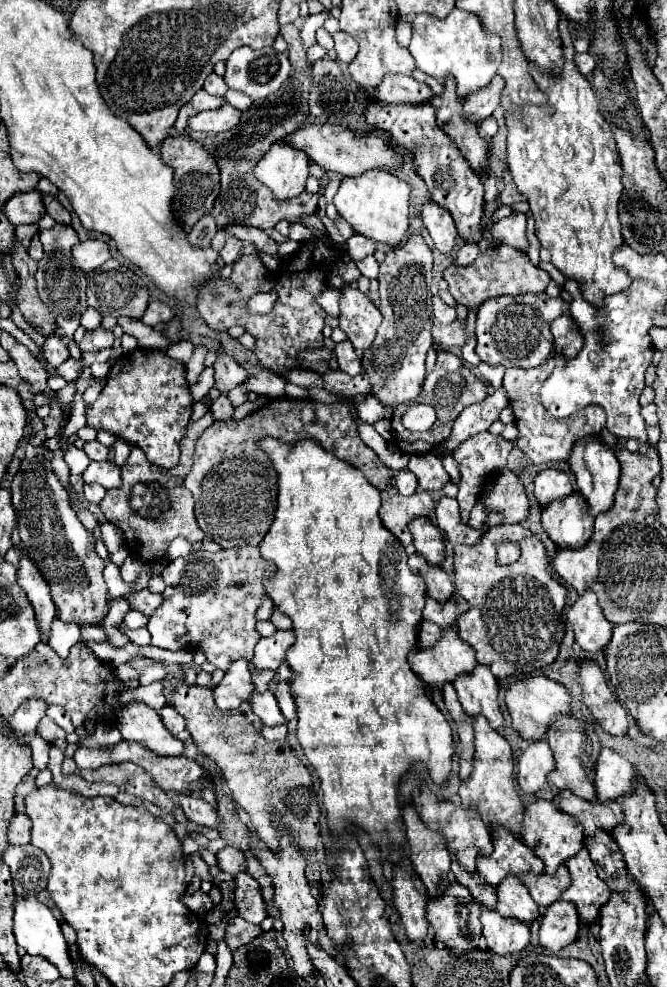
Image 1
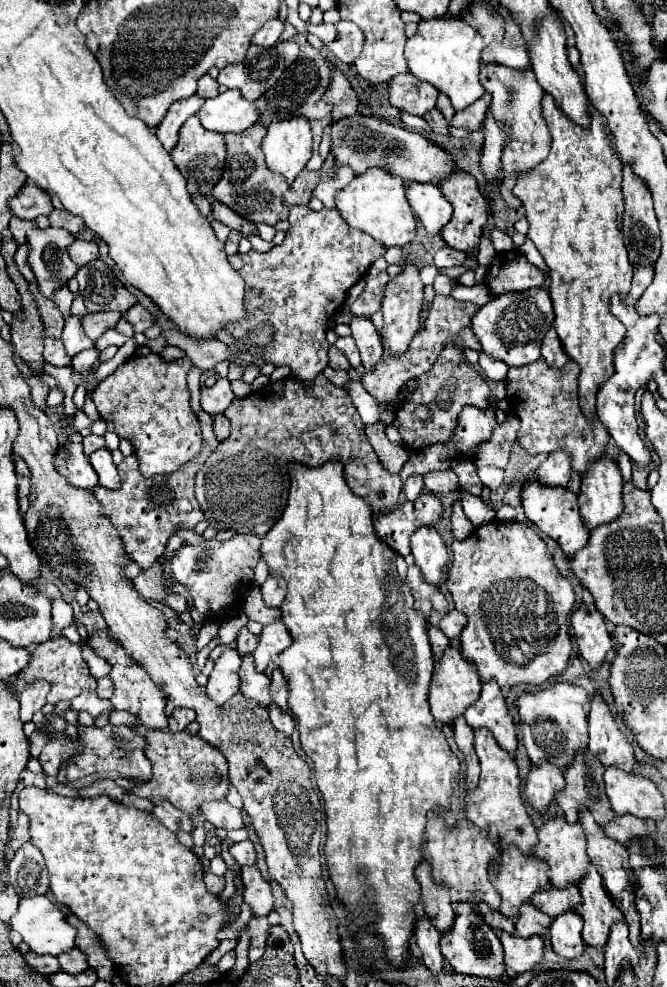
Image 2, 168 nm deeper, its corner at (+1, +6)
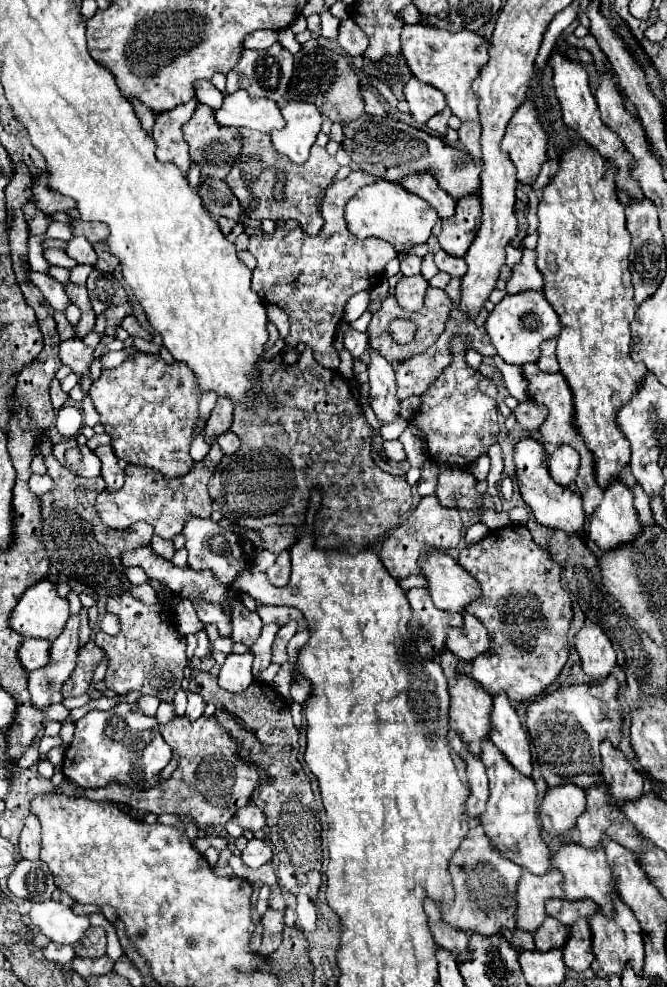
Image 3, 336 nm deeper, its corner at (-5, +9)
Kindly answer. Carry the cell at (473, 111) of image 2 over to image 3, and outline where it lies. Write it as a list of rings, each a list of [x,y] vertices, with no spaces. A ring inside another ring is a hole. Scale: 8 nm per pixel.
[[[464,121],[462,127],[458,129],[458,135],[466,151],[470,151],[474,159],[480,159],[480,135],[482,135],[480,121]]]

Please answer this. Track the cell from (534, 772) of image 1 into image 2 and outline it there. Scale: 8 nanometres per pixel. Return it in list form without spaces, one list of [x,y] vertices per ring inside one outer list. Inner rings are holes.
[[[540,764],[538,768],[534,766],[526,778],[524,798],[536,812],[544,814],[548,806],[554,802],[556,792],[564,790],[564,784],[566,780],[560,768],[552,764]]]

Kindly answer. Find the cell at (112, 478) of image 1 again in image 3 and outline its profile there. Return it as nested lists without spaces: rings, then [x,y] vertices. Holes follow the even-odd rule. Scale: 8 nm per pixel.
[[[102,445],[94,451],[102,461],[102,479],[106,481],[106,489],[116,491],[124,485],[124,471],[118,467],[118,459],[114,455],[112,445]]]

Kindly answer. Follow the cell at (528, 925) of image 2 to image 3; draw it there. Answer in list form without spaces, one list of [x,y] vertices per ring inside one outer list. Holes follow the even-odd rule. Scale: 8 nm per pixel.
[[[550,915],[534,931],[534,941],[536,941],[538,951],[548,951],[548,949],[554,949],[554,947],[560,949],[564,945],[566,937],[568,937],[568,927],[562,925],[558,919],[550,917]]]

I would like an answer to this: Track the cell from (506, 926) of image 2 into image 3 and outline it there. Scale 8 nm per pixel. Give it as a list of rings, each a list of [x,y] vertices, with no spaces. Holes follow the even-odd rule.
[[[520,929],[520,939],[508,939],[508,943],[514,947],[514,949],[534,949],[534,939],[532,939],[532,933],[526,933]]]

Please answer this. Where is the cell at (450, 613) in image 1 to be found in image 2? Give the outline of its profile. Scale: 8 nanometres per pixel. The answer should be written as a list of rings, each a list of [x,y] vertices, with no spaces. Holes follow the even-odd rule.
[[[450,610],[444,616],[438,614],[438,612],[432,612],[428,622],[430,622],[430,626],[436,626],[438,630],[442,630],[450,640],[458,640],[460,632],[466,626],[466,616],[462,612],[458,612],[458,610]]]

